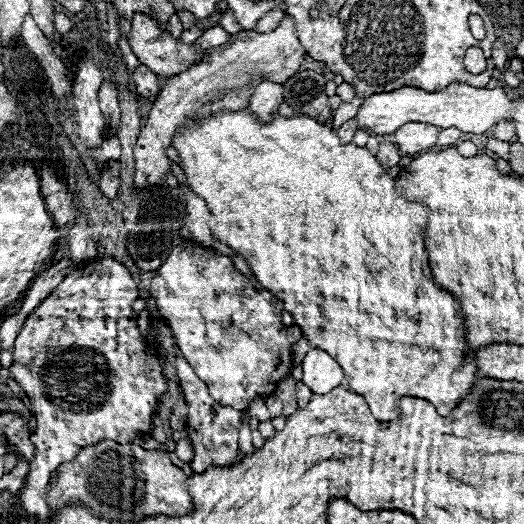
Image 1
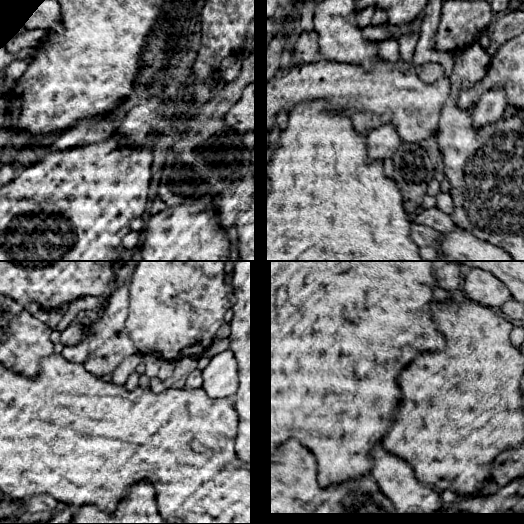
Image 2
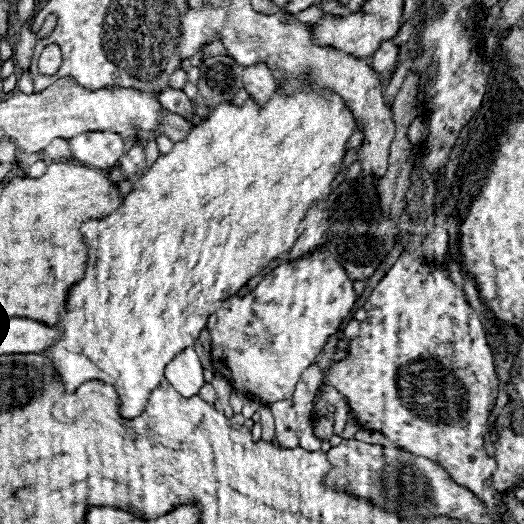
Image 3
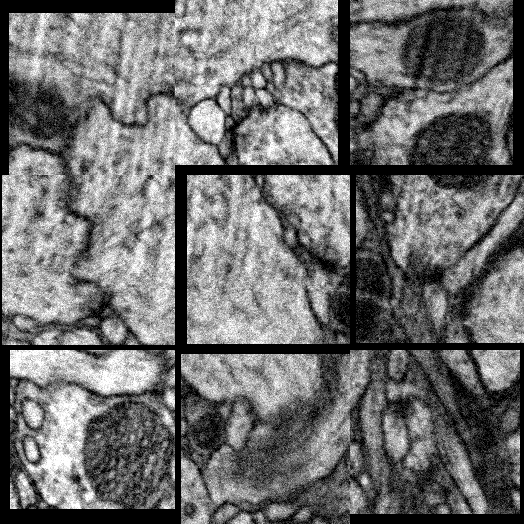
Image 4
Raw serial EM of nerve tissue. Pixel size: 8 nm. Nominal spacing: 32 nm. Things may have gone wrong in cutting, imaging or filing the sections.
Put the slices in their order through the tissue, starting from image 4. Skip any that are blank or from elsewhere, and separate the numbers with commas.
4, 1, 2, 3

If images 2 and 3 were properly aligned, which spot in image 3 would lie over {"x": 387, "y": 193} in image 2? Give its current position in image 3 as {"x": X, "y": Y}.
{"x": 228, "y": 120}

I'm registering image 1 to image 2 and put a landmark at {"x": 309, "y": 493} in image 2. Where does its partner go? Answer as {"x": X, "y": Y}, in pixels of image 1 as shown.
{"x": 439, "y": 426}

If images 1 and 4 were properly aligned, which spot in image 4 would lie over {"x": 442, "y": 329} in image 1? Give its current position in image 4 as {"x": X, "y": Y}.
{"x": 94, "y": 184}

